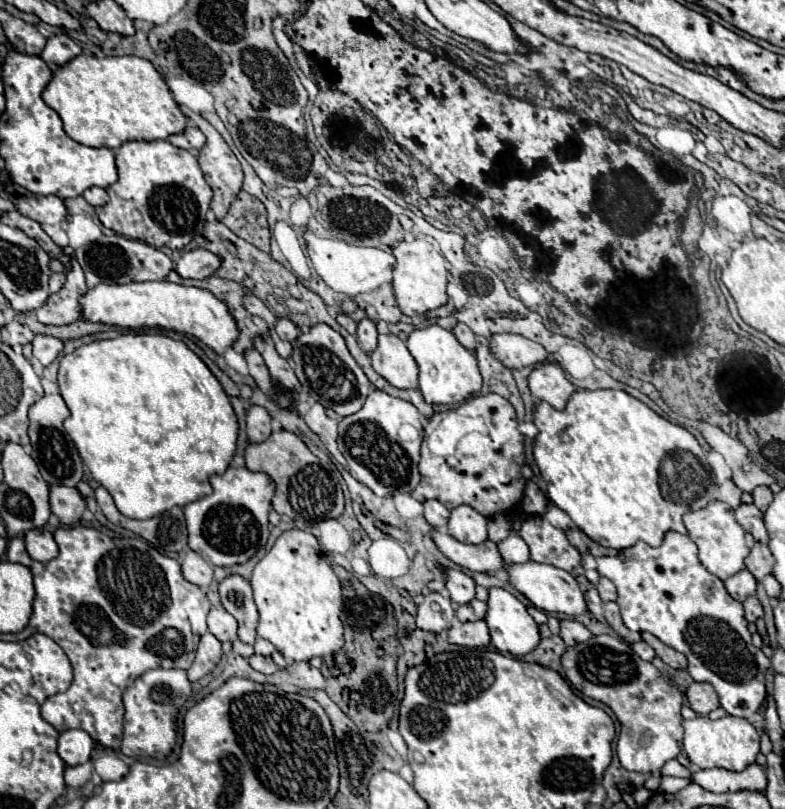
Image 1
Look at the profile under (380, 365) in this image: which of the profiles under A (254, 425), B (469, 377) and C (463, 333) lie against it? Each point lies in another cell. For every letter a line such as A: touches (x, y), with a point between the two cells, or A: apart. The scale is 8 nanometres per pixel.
A: apart
B: touches (415, 363)
C: apart

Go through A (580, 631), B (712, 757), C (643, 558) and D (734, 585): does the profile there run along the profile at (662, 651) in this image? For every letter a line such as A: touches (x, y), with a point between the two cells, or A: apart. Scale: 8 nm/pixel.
A: apart
B: apart
C: touches (668, 646)
D: apart

